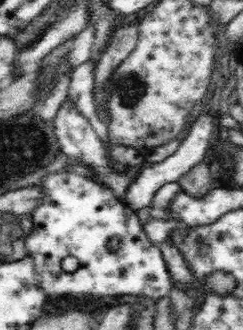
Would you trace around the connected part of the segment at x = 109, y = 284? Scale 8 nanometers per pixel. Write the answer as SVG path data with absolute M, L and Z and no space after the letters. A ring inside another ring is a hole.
M54 171L45 174L42 179L42 184L39 185L44 190L43 204L39 208L35 208L33 215L33 224L30 235L26 238L27 255L31 255L35 260L35 272L38 273L39 287L43 288L46 299L60 299L61 297L77 297L77 299L99 299L101 302L108 302L109 300L115 301L117 298L134 298L135 296L144 296L153 299L169 297L171 290L175 285L175 280L171 277L171 272L167 269L166 261L163 260L163 253L159 249L158 245L154 245L147 238L146 232L141 227L139 216L136 211L126 206L124 202L119 201L110 188L103 187L99 182L94 182L88 177L81 176L73 171ZM113 236L117 236L119 239L119 245L117 250L112 251L107 247L107 242ZM66 256L75 256L79 260L79 266L74 272L63 271L61 267L61 261Z

